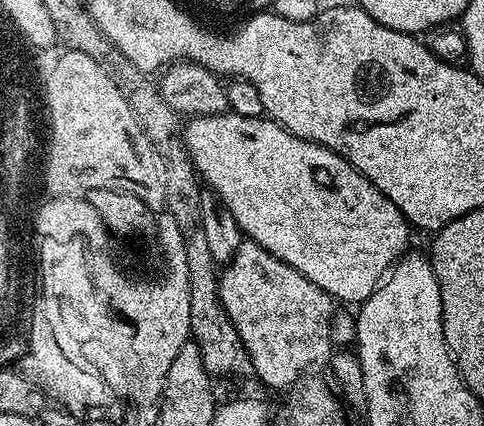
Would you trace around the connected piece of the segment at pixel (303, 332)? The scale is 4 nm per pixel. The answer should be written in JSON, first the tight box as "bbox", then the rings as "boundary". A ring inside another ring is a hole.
{"bbox":[219,240,335,391],"boundary":[[[248,240],[242,241],[232,260],[220,271],[219,289],[223,308],[251,356],[254,375],[258,379],[261,377],[271,389],[288,391],[312,371],[309,370],[312,366],[324,367],[330,361],[334,349],[331,330],[335,300],[323,292],[319,284],[311,284],[307,276],[295,272],[291,264],[283,264],[283,260],[267,252],[267,248]]]}

